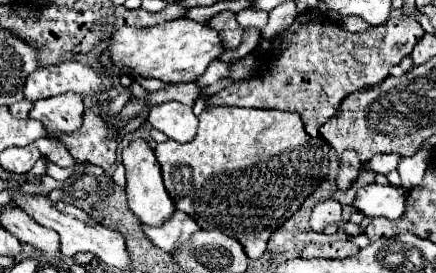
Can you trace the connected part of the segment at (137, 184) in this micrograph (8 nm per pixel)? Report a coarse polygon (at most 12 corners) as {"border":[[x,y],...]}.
{"border":[[146,141],[122,151],[132,213],[164,225],[176,205]]}

